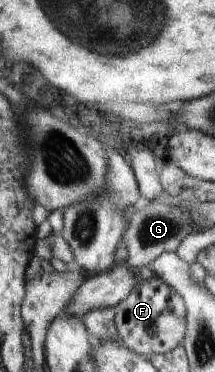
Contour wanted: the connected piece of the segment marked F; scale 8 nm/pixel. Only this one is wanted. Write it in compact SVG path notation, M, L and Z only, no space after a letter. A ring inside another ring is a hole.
M139 278L137 287L116 306L115 320L121 341L141 356L168 354L187 337L187 302L161 278Z

